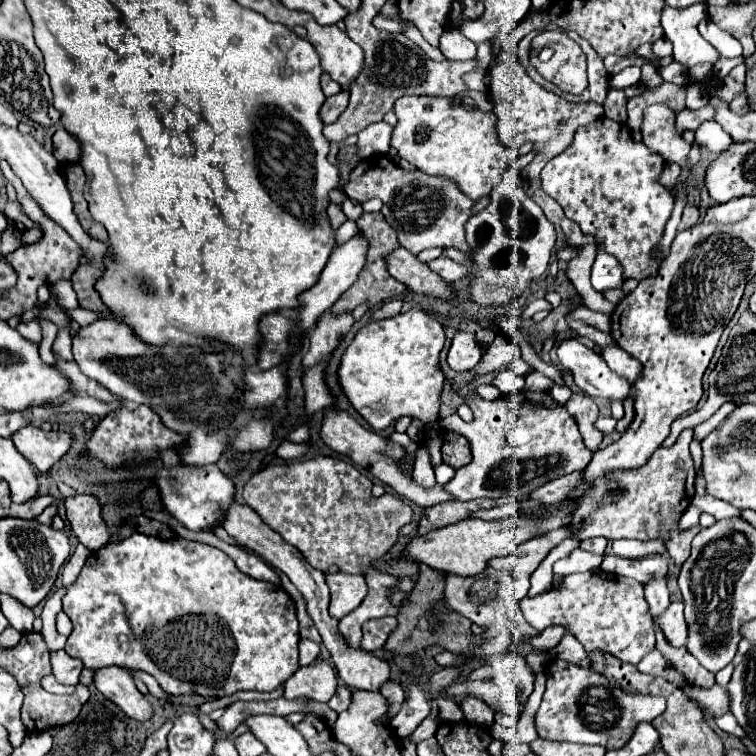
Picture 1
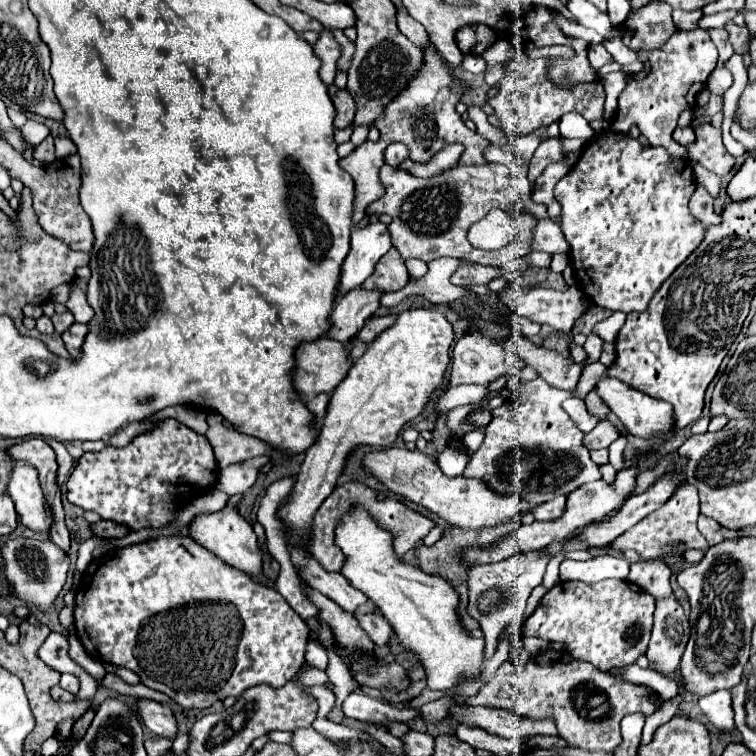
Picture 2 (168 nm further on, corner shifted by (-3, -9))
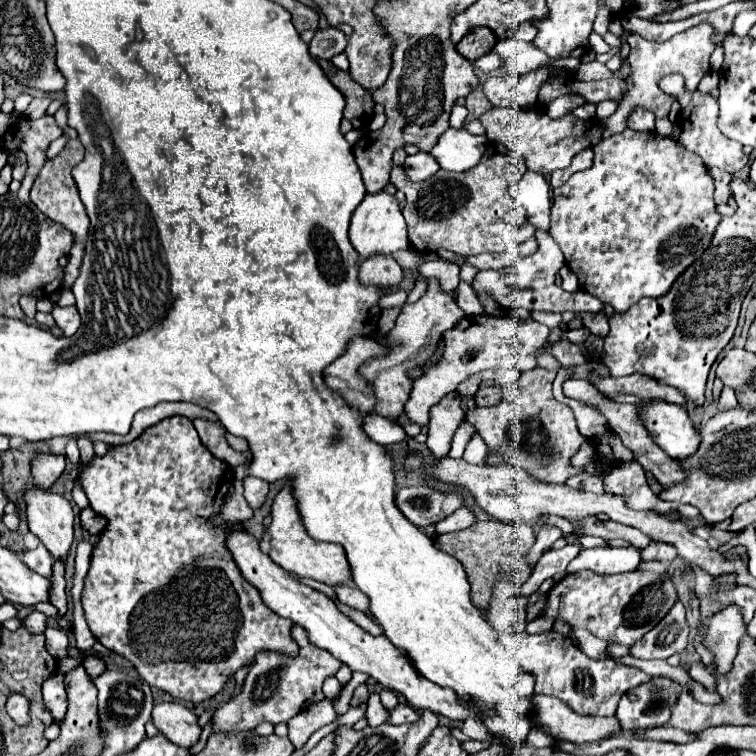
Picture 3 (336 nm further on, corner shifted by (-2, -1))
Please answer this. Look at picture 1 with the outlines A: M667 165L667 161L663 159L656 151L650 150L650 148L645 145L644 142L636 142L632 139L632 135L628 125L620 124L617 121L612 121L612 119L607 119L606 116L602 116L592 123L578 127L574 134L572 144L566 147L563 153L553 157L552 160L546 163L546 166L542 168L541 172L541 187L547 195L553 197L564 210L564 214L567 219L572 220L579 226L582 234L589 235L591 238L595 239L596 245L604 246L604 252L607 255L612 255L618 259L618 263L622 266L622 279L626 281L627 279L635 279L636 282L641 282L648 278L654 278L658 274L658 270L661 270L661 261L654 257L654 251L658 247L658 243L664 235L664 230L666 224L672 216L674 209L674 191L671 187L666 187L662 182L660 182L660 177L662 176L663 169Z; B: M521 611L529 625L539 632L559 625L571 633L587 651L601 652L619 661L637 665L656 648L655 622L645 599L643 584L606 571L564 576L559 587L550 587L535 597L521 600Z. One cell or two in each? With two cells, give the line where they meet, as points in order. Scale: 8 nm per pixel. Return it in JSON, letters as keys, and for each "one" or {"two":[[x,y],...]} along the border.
{"A":"one","B":"one"}

